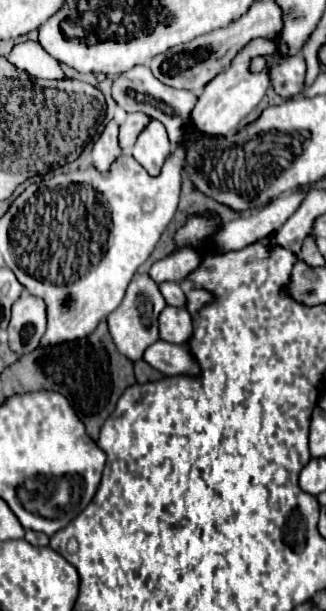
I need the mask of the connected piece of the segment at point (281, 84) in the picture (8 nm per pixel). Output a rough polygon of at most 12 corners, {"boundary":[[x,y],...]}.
{"boundary":[[302,54],[254,58],[252,70],[268,62],[274,90],[296,98],[304,90],[306,62]]}

